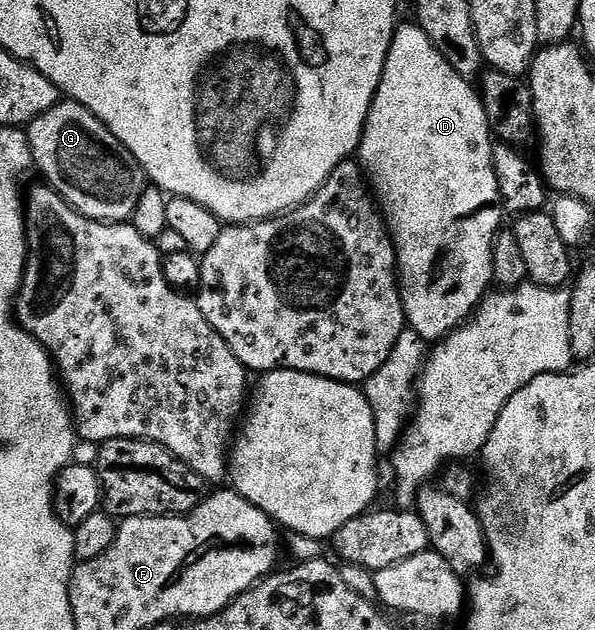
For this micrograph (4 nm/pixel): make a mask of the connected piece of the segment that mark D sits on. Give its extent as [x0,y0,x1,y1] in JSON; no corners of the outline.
[359,23,503,343]

